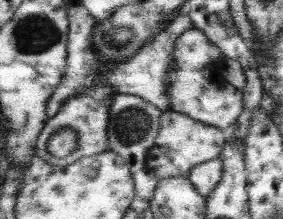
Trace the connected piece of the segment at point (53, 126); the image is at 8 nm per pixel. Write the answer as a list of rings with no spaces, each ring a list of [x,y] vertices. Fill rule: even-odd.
[[[102,79],[102,81],[94,81],[94,87],[80,93],[80,95],[72,95],[60,109],[56,112],[54,117],[47,118],[37,142],[35,143],[35,155],[40,156],[44,161],[55,166],[70,166],[74,165],[79,159],[86,156],[96,155],[110,150],[110,143],[108,141],[108,125],[110,117],[110,105],[114,102],[114,93],[112,87]],[[62,127],[72,127],[78,135],[78,142],[76,143],[76,150],[65,157],[56,157],[48,153],[48,139],[62,129]]]

